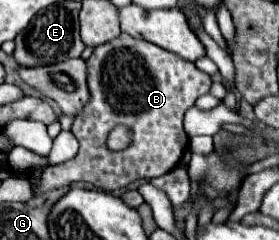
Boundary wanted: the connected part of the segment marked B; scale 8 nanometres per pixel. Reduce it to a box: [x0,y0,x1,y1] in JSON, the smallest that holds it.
[36,33,212,195]

